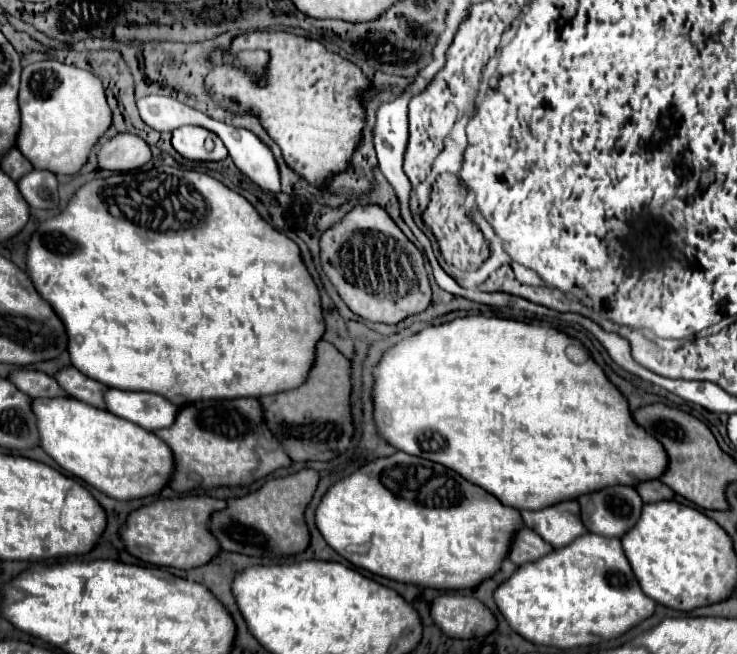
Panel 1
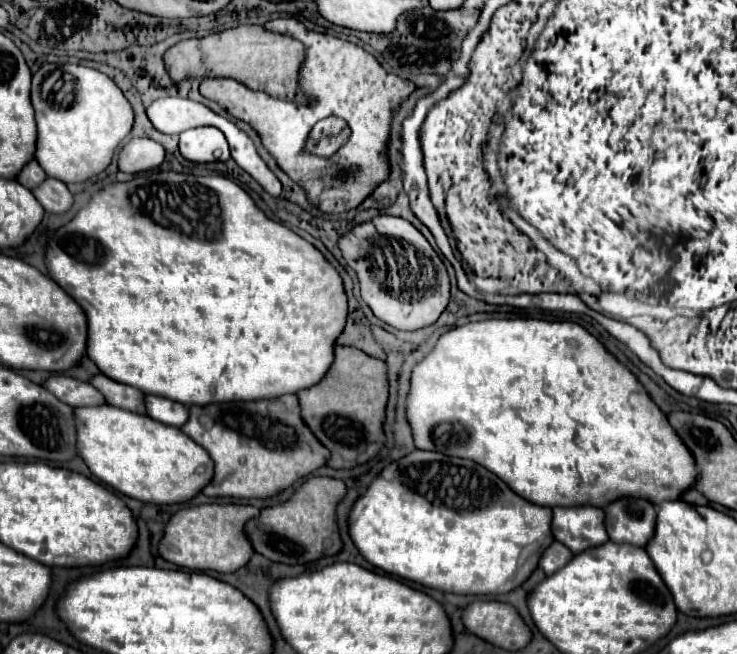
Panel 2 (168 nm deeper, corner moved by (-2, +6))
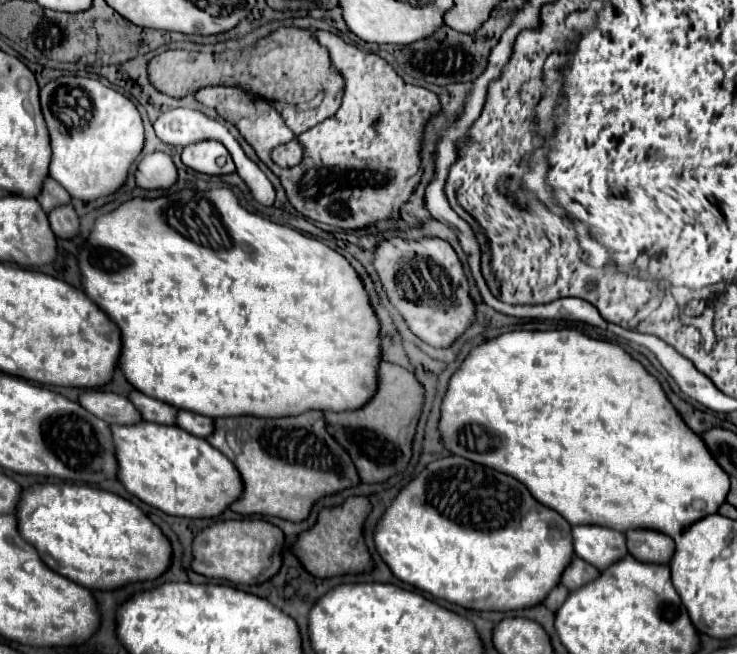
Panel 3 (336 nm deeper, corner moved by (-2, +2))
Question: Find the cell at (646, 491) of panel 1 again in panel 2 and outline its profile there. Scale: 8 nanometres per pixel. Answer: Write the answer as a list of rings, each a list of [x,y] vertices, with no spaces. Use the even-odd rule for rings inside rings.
[[[685,489],[685,493],[681,493],[681,499],[687,501],[687,503],[693,503],[693,505],[707,505],[707,497],[701,495],[697,489]]]

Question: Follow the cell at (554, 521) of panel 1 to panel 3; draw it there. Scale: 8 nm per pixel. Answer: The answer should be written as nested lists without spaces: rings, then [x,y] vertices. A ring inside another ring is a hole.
[[[597,525],[573,527],[573,545],[577,557],[593,563],[599,571],[601,567],[609,567],[609,563],[621,559],[621,555],[629,555],[625,547],[625,535],[621,531]]]

